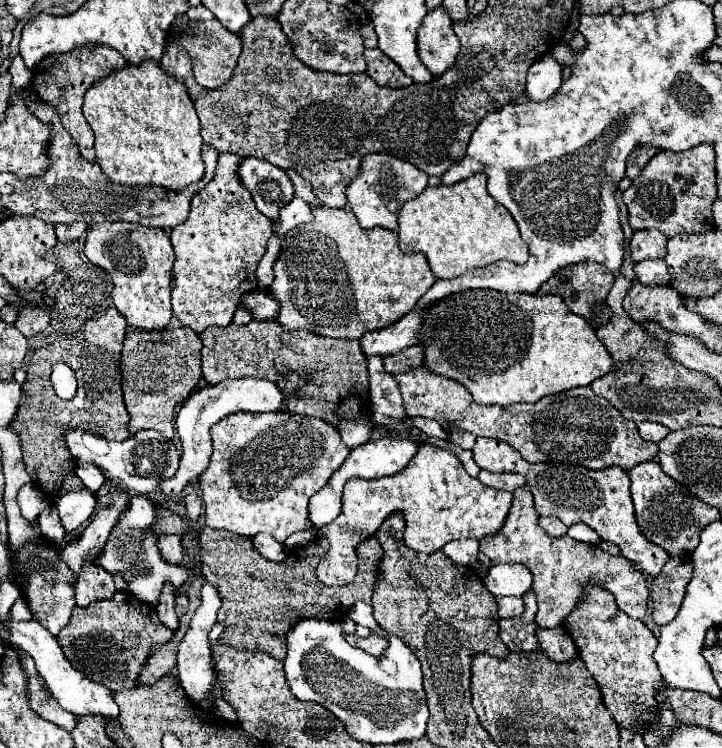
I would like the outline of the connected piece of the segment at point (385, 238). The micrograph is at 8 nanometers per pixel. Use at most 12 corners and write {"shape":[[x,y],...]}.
{"shape":[[313,208],[269,294],[285,330],[361,338],[437,280],[397,234]]}

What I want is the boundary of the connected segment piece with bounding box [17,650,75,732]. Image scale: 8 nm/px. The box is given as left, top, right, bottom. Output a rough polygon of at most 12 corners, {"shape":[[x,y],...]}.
{"shape":[[31,656],[21,664],[29,676],[29,706],[45,720],[71,732],[75,716],[51,698]]}

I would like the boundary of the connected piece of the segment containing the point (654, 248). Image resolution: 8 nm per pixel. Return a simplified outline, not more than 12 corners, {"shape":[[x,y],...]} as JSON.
{"shape":[[659,230],[633,234],[633,262],[665,258],[667,238]]}

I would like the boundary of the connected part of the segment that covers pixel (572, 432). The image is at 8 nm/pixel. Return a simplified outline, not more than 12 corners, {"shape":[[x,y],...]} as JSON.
{"shape":[[425,364],[393,374],[407,416],[503,440],[527,462],[631,470],[657,456],[589,386],[475,404]]}

